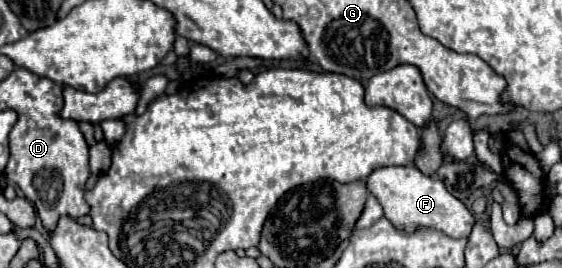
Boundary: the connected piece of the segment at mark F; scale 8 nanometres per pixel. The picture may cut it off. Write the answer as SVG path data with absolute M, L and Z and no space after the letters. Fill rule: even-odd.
M386 166L374 170L368 176L366 186L380 200L384 208L384 216L396 228L402 228L406 232L414 232L418 226L428 226L452 238L466 238L476 222L472 212L464 206L464 202L452 196L440 180L424 176L414 166Z

